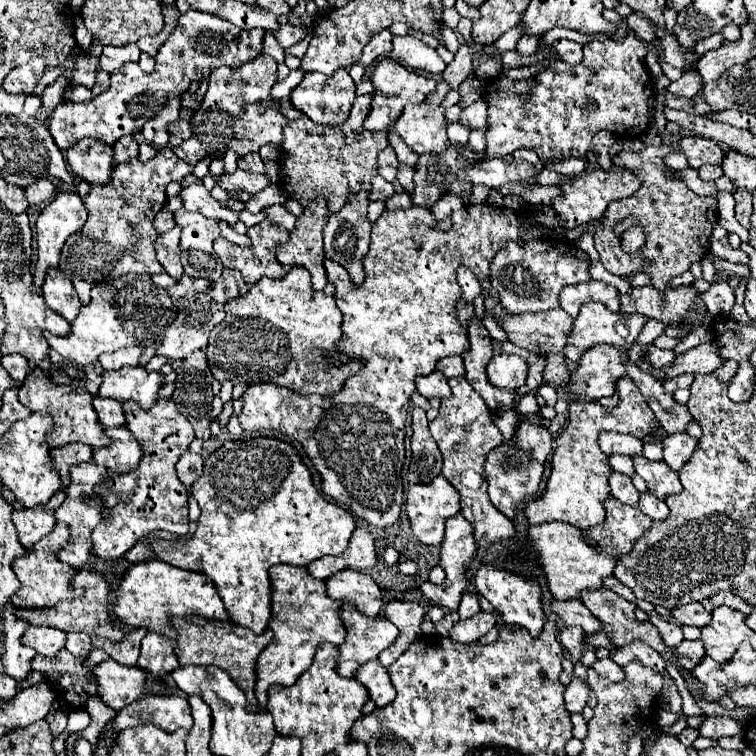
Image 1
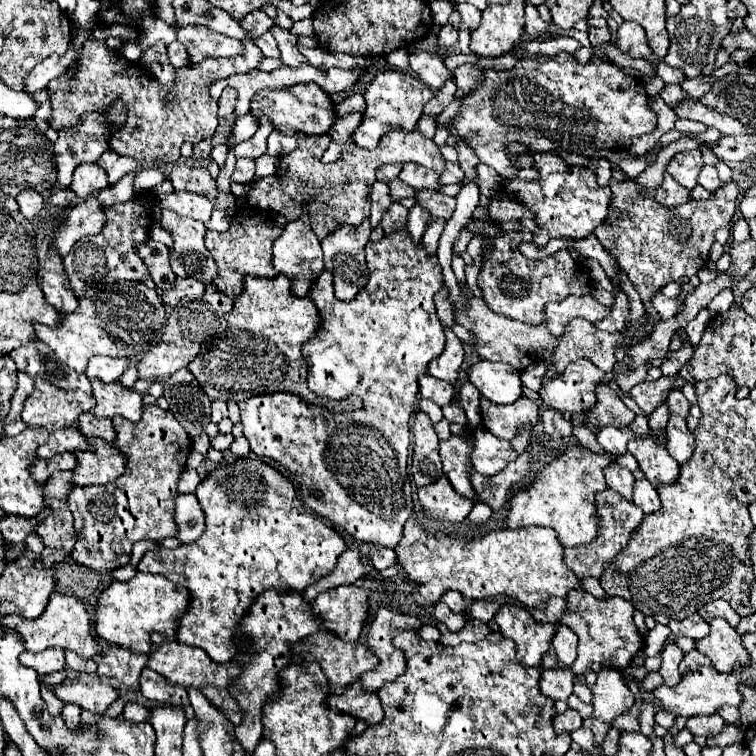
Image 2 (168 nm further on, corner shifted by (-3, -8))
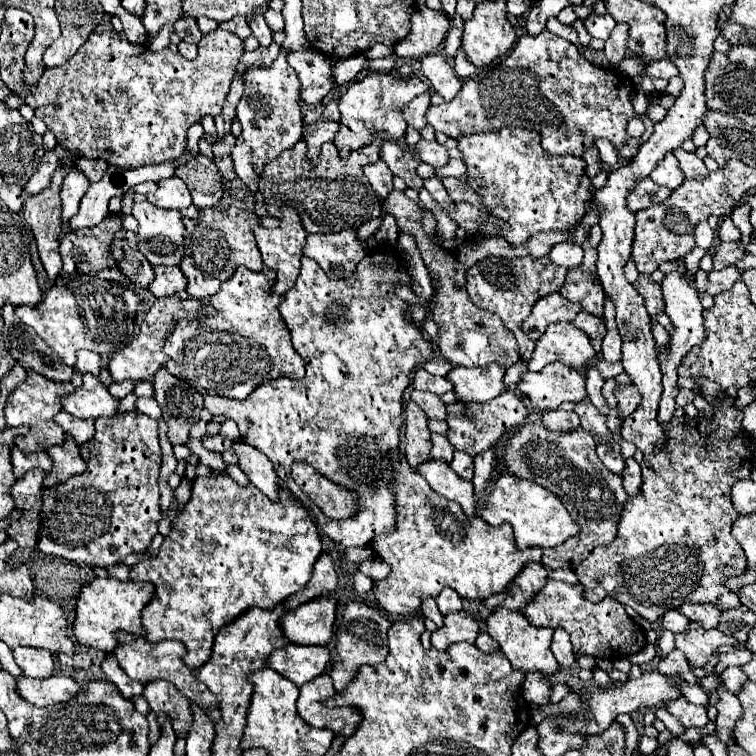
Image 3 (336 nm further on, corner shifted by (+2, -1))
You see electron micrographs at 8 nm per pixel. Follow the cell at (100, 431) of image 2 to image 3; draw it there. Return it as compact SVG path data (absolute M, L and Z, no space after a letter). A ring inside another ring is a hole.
M59 412L53 420L63 428L65 434L73 436L75 444L83 444L83 442L91 440L93 434L95 434L95 426L93 426L91 420L89 422L87 420L77 420L77 418L69 416L67 412Z

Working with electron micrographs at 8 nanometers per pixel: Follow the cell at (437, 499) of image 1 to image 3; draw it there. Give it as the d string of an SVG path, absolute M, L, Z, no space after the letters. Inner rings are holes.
M429 460L429 462L421 464L417 470L421 472L421 476L429 482L429 486L437 494L461 504L467 518L475 516L477 508L475 508L473 484L459 478L445 460Z

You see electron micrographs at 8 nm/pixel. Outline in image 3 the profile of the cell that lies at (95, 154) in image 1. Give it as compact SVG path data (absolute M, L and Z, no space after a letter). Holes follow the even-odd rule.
M73 168L73 172L69 172L69 176L65 178L63 188L61 188L61 222L67 222L77 214L79 202L85 196L89 184L91 182L77 168Z

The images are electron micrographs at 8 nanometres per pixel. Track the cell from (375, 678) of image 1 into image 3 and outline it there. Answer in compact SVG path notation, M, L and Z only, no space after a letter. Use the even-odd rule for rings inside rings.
M327 674L317 676L309 684L301 686L301 696L297 700L297 714L315 728L327 728L335 738L349 738L361 720L357 720L355 708L327 708L323 700L331 698L335 688Z

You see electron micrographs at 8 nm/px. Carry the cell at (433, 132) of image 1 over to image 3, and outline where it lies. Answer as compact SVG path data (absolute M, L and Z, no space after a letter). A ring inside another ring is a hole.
M375 140L373 144L359 148L343 160L337 154L333 142L321 148L321 154L313 160L305 156L305 142L297 142L289 152L281 152L275 160L271 160L259 178L259 190L263 194L265 204L273 202L275 206L289 204L303 222L307 234L335 234L345 228L359 228L361 224L381 216L381 202L371 186L365 186L363 166L379 160L383 140Z

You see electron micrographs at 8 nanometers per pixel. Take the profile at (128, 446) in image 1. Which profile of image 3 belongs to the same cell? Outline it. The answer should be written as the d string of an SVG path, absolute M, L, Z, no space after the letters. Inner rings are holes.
M65 434L63 444L47 448L47 454L53 460L53 468L43 482L45 488L59 484L59 482L65 482L69 476L85 472L85 462L81 460L81 456L77 452L77 444L69 434Z

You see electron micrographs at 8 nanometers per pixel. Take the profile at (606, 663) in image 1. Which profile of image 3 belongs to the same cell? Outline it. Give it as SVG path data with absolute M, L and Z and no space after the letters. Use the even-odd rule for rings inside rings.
M657 708L657 710L655 710L655 716L657 716L665 726L667 726L667 730L669 730L671 734L675 734L675 736L685 734L685 726L679 724L679 720L677 720L675 716L671 716L665 708Z

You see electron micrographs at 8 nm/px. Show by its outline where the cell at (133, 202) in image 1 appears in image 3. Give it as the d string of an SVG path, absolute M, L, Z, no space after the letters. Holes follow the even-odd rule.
M111 214L101 224L93 228L71 230L61 238L59 254L63 260L61 276L67 278L71 272L99 272L113 268L113 258L109 256L109 244L113 234L121 230L119 216Z

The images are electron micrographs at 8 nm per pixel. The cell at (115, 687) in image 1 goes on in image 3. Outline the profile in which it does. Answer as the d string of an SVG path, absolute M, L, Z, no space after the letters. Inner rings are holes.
M53 674L45 680L17 678L19 696L35 706L59 704L61 700L69 700L69 696L75 696L79 692L79 688L81 686L65 674Z

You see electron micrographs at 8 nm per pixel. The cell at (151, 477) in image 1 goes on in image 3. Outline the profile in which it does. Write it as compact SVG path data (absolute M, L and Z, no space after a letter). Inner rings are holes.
M137 410L105 420L95 420L95 430L95 436L79 446L79 454L87 462L87 470L41 492L43 504L37 548L43 554L61 556L75 564L107 568L121 562L129 554L143 554L157 534L157 522L161 520L157 484L161 468L161 448L157 422Z

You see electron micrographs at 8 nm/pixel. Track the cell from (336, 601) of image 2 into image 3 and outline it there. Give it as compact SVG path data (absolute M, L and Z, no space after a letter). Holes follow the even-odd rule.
M335 598L311 600L281 616L281 630L291 644L327 644L333 638Z

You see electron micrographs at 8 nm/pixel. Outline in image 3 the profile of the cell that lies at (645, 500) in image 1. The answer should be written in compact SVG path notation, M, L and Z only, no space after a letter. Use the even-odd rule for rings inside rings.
M629 458L625 464L627 464L627 466L625 466L625 470L621 472L623 488L625 488L625 492L627 492L629 496L635 496L635 494L639 492L639 486L641 486L641 466L639 466L633 458Z

